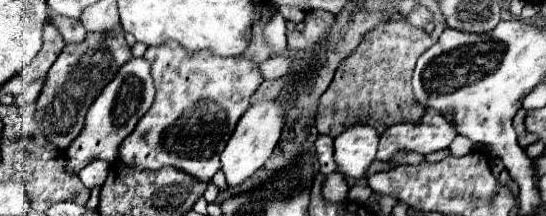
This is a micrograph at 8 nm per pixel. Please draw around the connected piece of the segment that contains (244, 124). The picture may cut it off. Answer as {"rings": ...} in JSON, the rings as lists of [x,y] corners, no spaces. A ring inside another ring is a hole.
{"rings":[[[259,102],[241,116],[235,132],[231,134],[227,146],[221,154],[221,170],[225,174],[227,186],[233,188],[233,186],[243,184],[249,176],[253,176],[267,162],[267,158],[271,156],[271,152],[279,140],[281,130],[283,130],[283,110],[277,102],[269,102],[267,106],[265,106],[265,102]]]}

